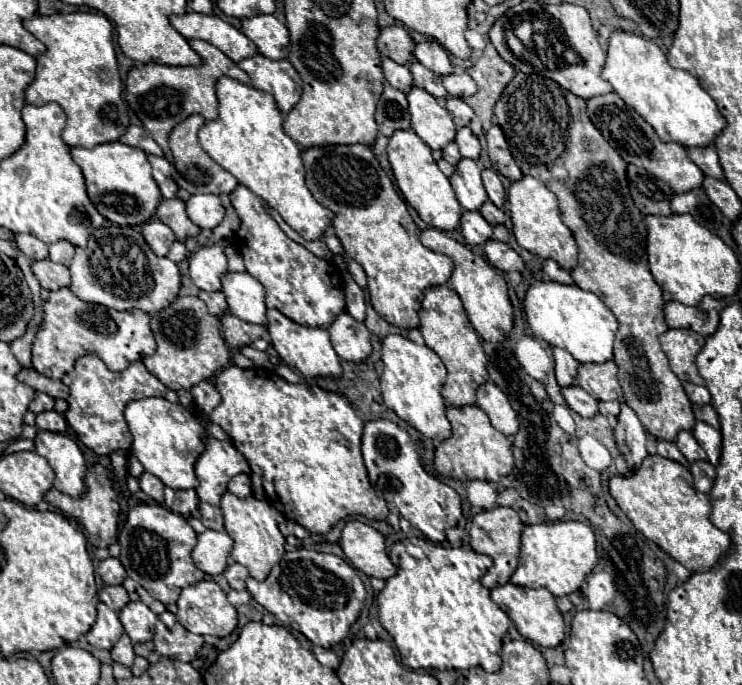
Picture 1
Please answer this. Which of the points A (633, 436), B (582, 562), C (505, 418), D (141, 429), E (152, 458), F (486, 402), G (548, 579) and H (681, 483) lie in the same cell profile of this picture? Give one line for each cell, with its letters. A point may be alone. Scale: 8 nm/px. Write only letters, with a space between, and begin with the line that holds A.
A
B G
C F
D E
H

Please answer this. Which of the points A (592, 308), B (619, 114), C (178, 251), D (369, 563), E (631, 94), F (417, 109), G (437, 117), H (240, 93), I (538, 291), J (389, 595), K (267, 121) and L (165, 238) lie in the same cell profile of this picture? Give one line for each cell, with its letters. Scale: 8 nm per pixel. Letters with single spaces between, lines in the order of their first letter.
A I
B
C
D
E
F G
H K
J
L

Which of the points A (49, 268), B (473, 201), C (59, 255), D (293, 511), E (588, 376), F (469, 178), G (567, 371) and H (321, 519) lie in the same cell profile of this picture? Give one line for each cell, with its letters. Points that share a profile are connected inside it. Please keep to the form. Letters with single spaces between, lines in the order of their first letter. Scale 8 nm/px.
A
B F
C
D H
E
G

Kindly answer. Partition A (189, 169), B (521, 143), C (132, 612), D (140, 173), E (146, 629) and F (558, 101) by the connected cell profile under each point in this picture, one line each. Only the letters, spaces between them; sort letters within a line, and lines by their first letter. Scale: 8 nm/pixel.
A
B F
C E
D

